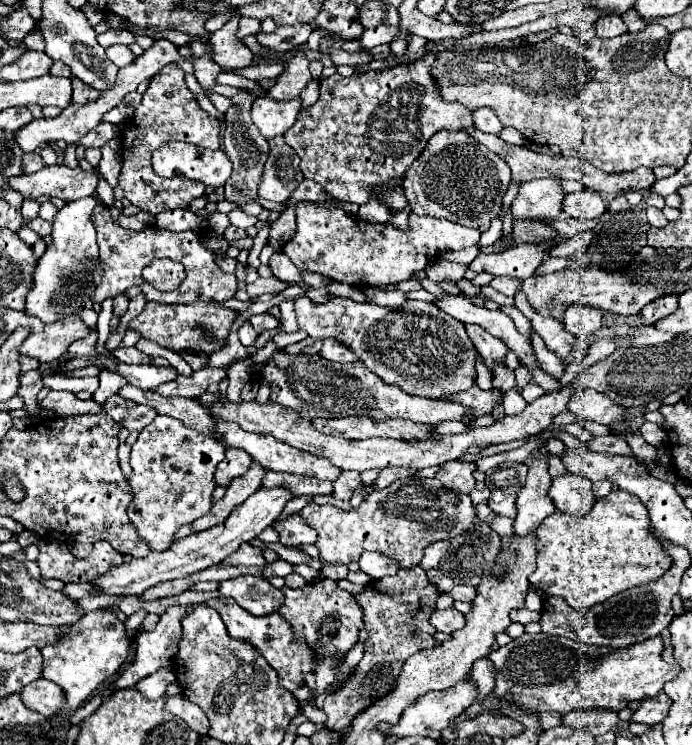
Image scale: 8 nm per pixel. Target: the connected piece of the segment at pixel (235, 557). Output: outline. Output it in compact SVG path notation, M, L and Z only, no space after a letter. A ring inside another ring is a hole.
M244 544L240 546L234 554L230 554L224 564L246 564L246 566L264 566L264 556L262 556L262 550L260 548L254 548L252 544Z

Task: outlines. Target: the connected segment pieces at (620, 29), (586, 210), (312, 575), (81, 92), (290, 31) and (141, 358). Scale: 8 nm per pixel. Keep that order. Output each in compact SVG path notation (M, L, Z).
M616 14L598 18L594 22L594 28L596 28L596 36L600 36L600 38L614 38L614 36L620 36L626 32L626 24Z
M584 188L580 192L566 194L562 210L572 218L598 218L606 212L606 202L598 192Z
M306 564L294 565L294 572L300 574L306 583L319 582L323 579L318 571Z
M72 76L72 84L74 84L74 92L72 92L72 102L76 106L84 106L84 102L94 102L96 96L100 96L92 86L86 86L82 80L78 80L76 76Z
M294 24L294 26L278 26L272 34L264 34L262 30L256 34L258 42L266 48L272 48L276 50L278 54L286 52L286 50L292 50L300 44L304 44L308 40L312 32L312 26L308 24Z
M118 348L112 354L116 358L120 358L120 362L126 362L126 364L152 364L152 358L146 356L146 354L142 354L136 348Z

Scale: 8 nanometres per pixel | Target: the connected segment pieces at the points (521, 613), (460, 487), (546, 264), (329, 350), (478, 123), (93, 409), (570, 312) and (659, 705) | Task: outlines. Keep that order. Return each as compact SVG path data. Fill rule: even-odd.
M520 608L520 610L512 610L510 618L512 618L512 622L520 622L520 624L540 622L540 612L532 612L528 608Z
M446 462L444 468L436 474L436 478L444 484L448 490L456 490L456 494L470 494L470 490L476 486L476 480L472 478L472 472L476 466L472 462Z
M548 258L542 262L540 270L536 274L544 274L544 272L556 272L556 270L564 270L568 268L568 260L566 258Z
M330 338L324 340L320 356L330 362L342 362L342 364L356 362L356 356L352 354L352 350L348 350L348 346L338 346L338 342L332 342Z
M480 108L474 112L474 126L482 132L490 132L490 134L500 134L500 130L504 128L500 124L500 118L496 118L496 112L488 110L488 108Z
M50 392L44 400L44 408L56 410L57 416L68 414L99 414L104 412L102 404L93 399L79 400L72 392Z
M572 304L564 312L564 328L576 338L598 332L602 328L602 312L592 306Z
M660 692L652 698L644 698L644 702L640 704L640 708L634 712L632 716L632 722L642 722L642 724L658 724L666 718L670 710L670 702L668 702L668 694Z

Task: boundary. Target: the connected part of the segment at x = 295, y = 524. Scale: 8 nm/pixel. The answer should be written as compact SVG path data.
M298 514L274 524L274 530L278 530L280 542L284 546L298 546L298 544L314 544L316 542L316 530L312 530Z

